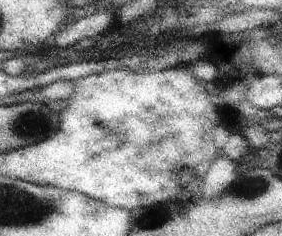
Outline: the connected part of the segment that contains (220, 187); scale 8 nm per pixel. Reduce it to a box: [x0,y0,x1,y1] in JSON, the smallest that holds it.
[202,155,239,199]

